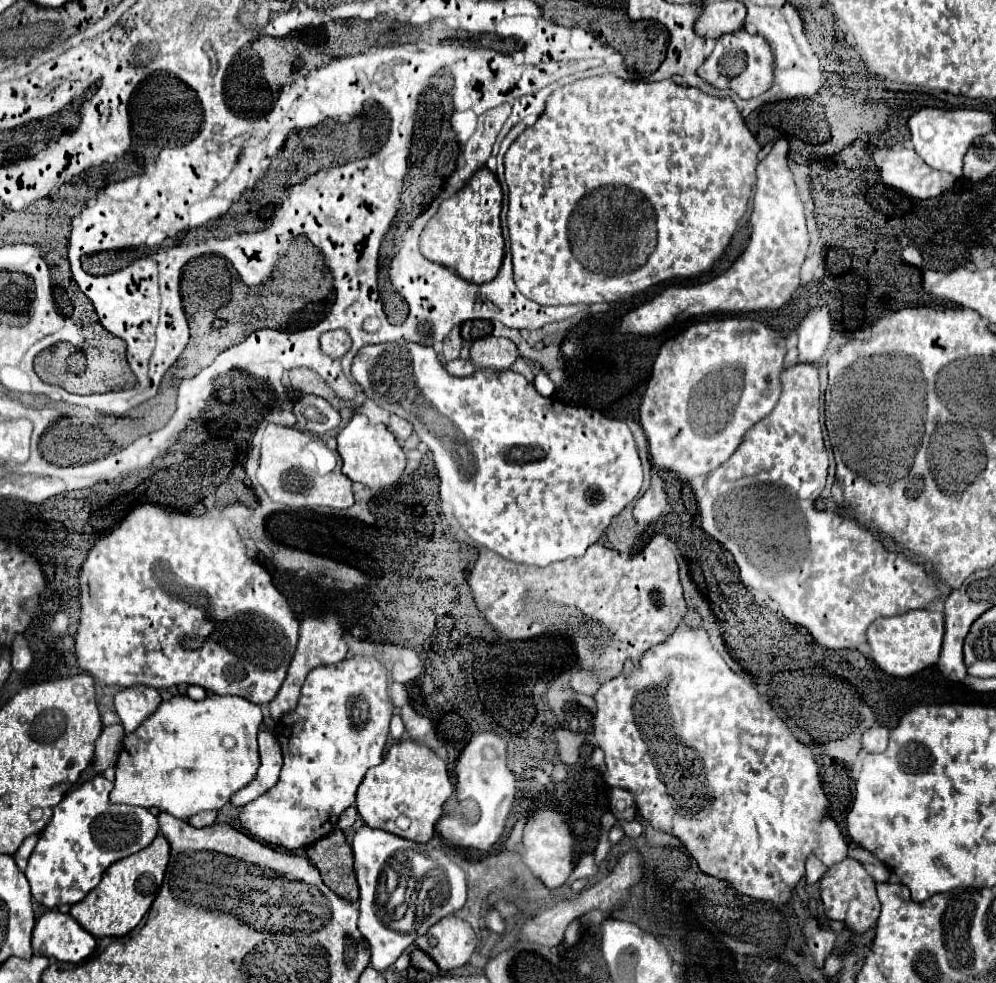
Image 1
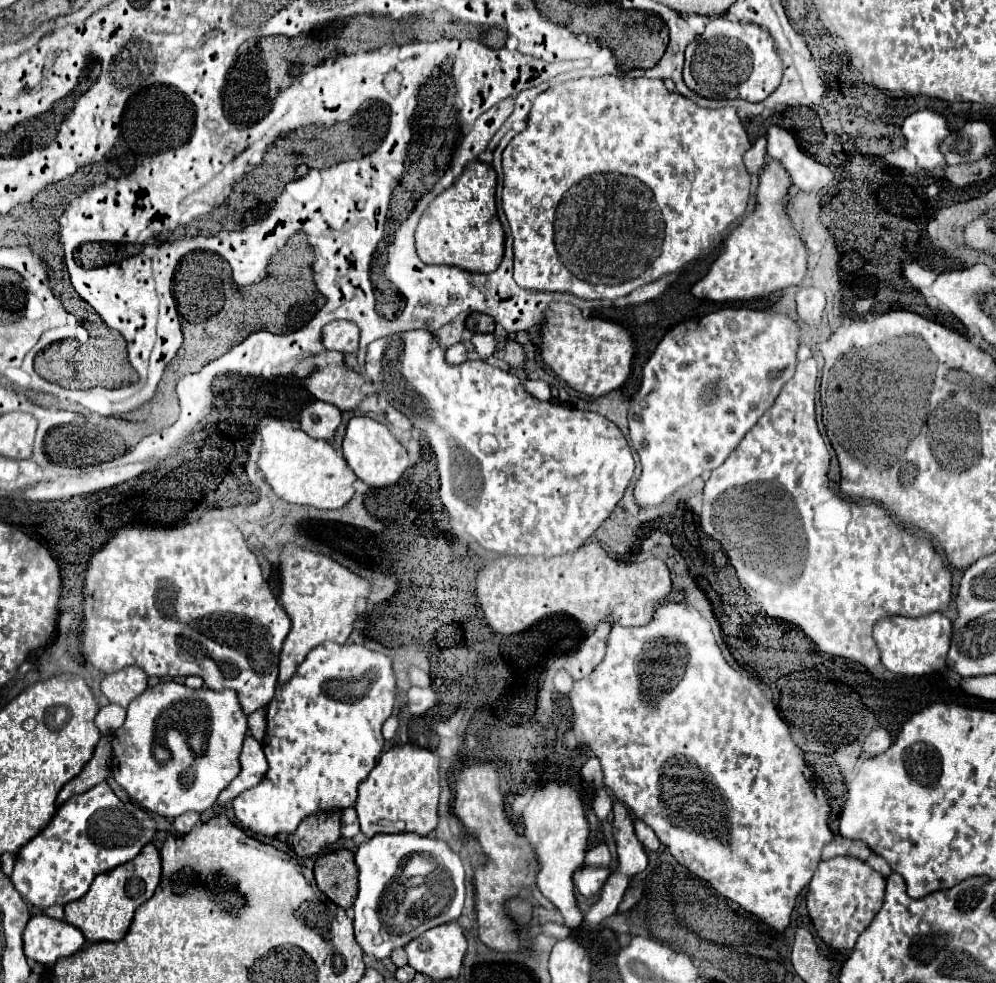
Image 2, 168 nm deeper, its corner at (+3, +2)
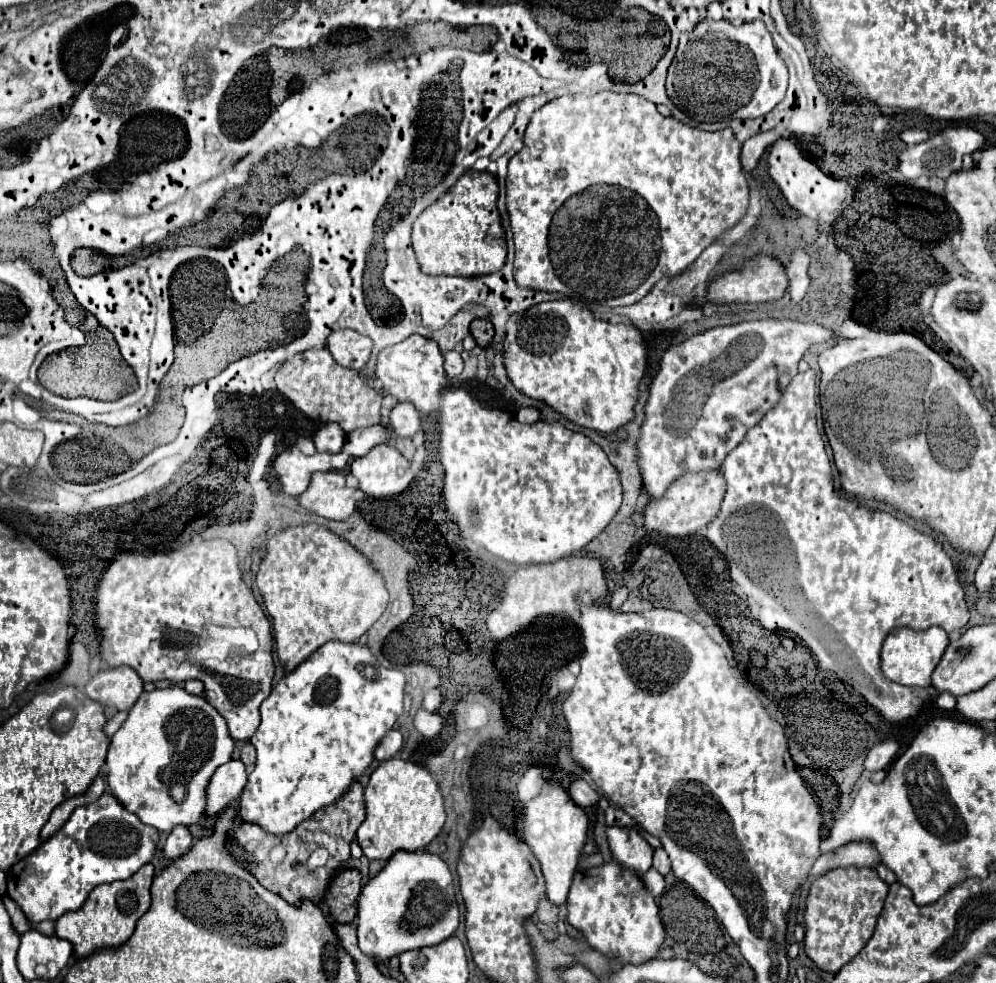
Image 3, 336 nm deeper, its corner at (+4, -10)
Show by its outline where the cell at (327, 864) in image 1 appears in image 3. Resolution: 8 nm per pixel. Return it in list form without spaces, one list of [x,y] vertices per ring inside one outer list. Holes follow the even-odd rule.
[[[355,869],[341,871],[325,893],[325,903],[337,923],[351,923],[357,915],[357,899],[361,893],[361,873]]]

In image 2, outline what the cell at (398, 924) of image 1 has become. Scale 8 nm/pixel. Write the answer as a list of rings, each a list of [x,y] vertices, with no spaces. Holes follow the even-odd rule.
[[[378,833],[364,841],[356,851],[358,865],[358,897],[354,901],[354,935],[362,951],[378,961],[390,957],[390,953],[398,947],[404,947],[414,937],[424,931],[456,921],[464,907],[466,895],[466,873],[458,855],[446,849],[444,841],[420,837],[416,833],[396,833],[384,835]],[[388,845],[424,845],[426,855],[434,855],[436,869],[430,875],[420,877],[400,877],[398,881],[390,881],[388,885]],[[438,859],[438,861],[436,861]],[[386,889],[386,895],[384,895]]]

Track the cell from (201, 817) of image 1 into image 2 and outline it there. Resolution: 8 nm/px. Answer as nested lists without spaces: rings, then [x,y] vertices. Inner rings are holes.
[[[184,813],[174,819],[174,829],[176,829],[176,833],[182,835],[182,833],[192,831],[198,823],[200,823],[200,813]]]

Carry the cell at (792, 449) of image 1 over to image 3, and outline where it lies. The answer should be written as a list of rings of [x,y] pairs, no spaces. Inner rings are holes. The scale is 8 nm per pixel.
[[[807,369],[805,373],[797,373],[793,377],[793,381],[785,387],[779,403],[767,411],[767,415],[747,431],[743,443],[739,443],[733,451],[729,451],[729,455],[725,457],[721,469],[723,469],[723,475],[727,479],[727,493],[725,493],[725,499],[723,499],[723,505],[721,505],[721,511],[719,511],[719,519],[715,519],[707,531],[705,531],[705,537],[711,545],[715,545],[723,557],[727,559],[727,565],[729,565],[729,575],[731,575],[731,585],[733,585],[733,591],[737,597],[741,597],[753,617],[765,627],[765,629],[783,629],[783,631],[793,631],[797,633],[805,645],[813,651],[813,655],[817,657],[817,663],[821,669],[829,669],[833,671],[843,683],[851,685],[859,695],[863,695],[863,699],[873,705],[889,723],[897,725],[897,723],[903,723],[903,721],[909,721],[913,717],[917,717],[923,709],[923,705],[935,697],[935,693],[931,689],[921,689],[921,687],[903,687],[903,685],[897,685],[889,679],[883,677],[881,669],[879,669],[879,651],[881,651],[881,645],[889,633],[889,629],[895,629],[895,627],[911,627],[911,629],[929,629],[933,625],[939,625],[943,627],[947,633],[955,631],[955,629],[961,629],[967,625],[969,621],[969,609],[967,609],[967,603],[965,603],[965,593],[957,581],[957,573],[955,573],[955,567],[953,567],[953,561],[951,557],[943,551],[943,545],[933,537],[933,535],[925,535],[925,533],[919,533],[917,529],[913,529],[911,525],[907,525],[905,521],[893,517],[891,513],[885,513],[885,511],[869,511],[869,509],[859,505],[857,501],[847,501],[847,499],[841,499],[837,497],[835,489],[833,489],[833,477],[831,477],[831,465],[829,465],[829,457],[825,453],[825,445],[823,445],[823,439],[817,431],[816,425],[816,402],[817,402],[817,388],[816,388],[816,376],[811,369]]]

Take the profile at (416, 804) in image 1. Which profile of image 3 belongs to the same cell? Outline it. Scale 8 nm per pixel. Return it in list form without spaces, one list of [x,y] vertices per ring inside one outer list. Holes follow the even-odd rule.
[[[403,759],[383,761],[365,787],[367,817],[357,831],[357,843],[369,859],[387,861],[397,851],[421,851],[443,829],[445,805],[437,781],[417,763]]]

